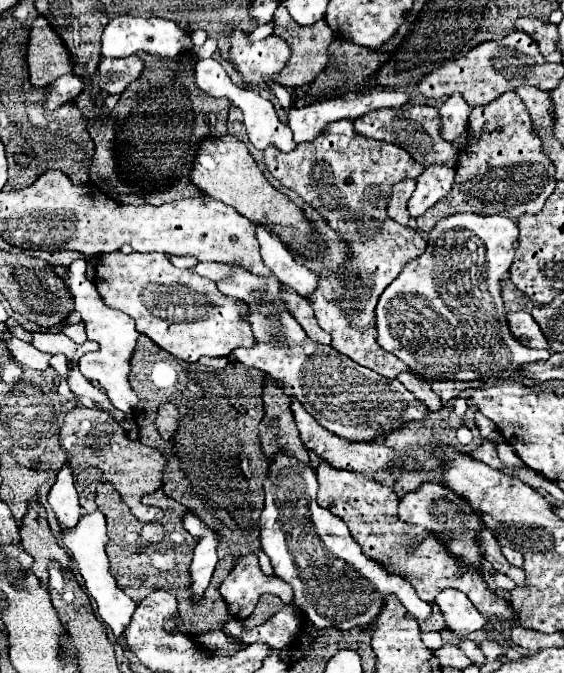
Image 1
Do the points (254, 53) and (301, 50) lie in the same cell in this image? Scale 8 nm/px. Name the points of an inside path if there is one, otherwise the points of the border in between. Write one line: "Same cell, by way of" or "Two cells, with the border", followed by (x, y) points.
Two cells, with the border (274, 33), (276, 36), (282, 37), (282, 40), (289, 44), (291, 50), (291, 56), (288, 62), (286, 62), (285, 69), (278, 74), (277, 83)

